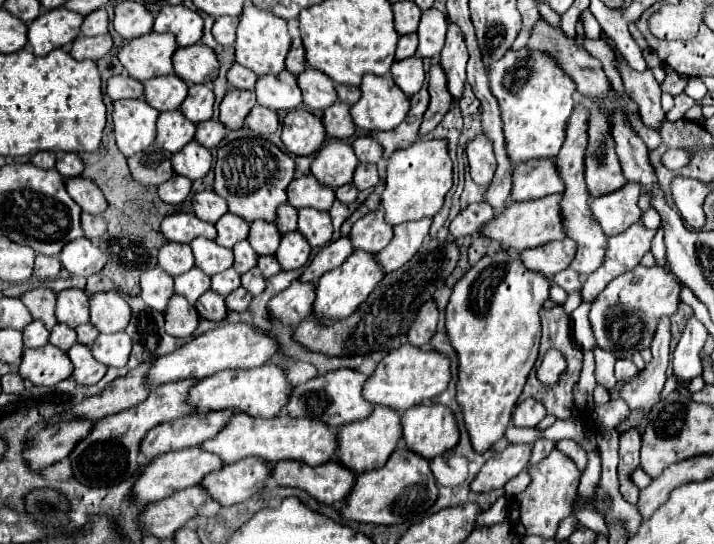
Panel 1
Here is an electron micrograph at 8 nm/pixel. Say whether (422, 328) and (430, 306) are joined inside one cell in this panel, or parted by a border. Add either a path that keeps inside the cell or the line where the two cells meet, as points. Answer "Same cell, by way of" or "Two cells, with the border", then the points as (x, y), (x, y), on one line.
Same cell, by way of (425, 317)

